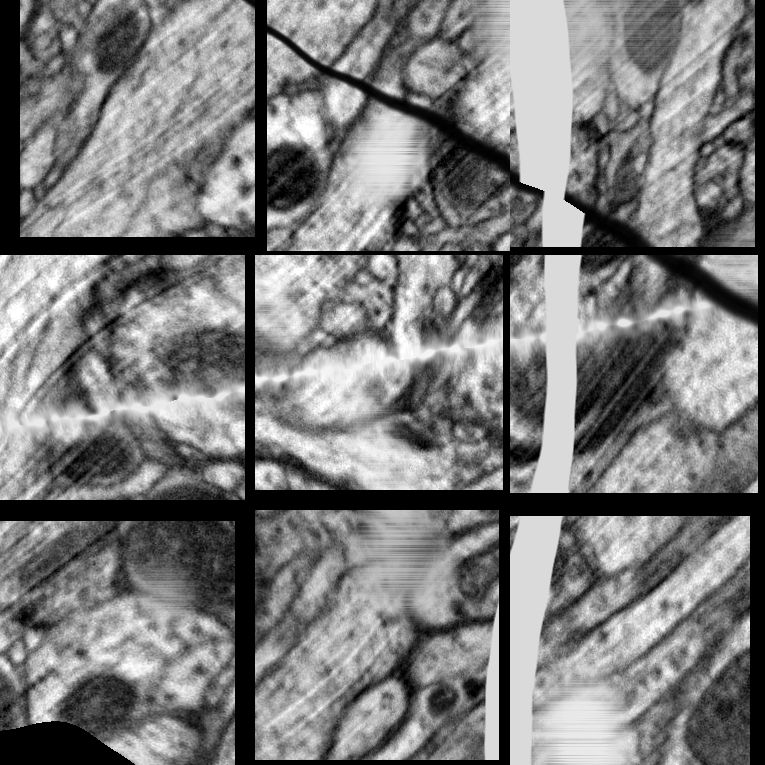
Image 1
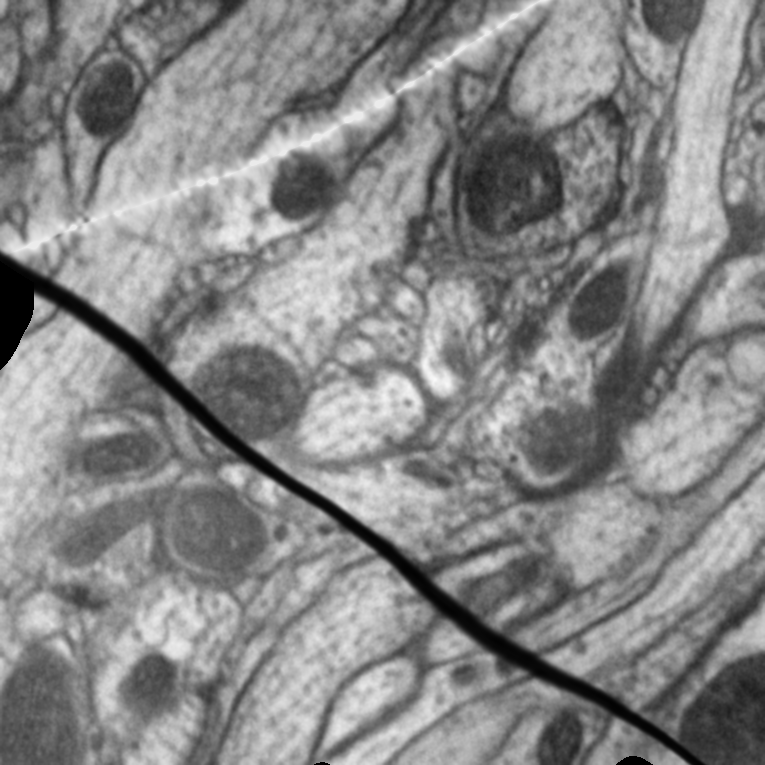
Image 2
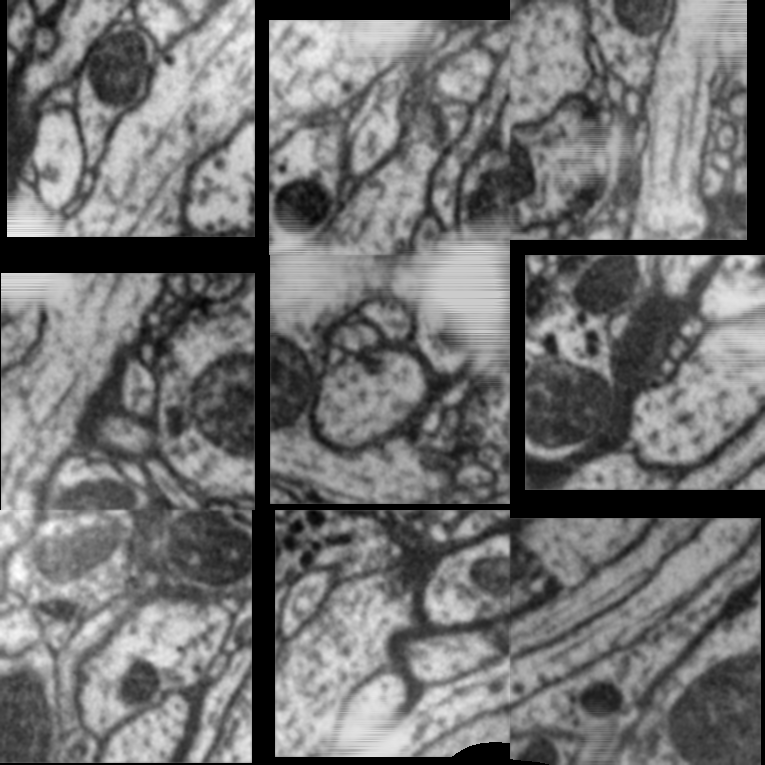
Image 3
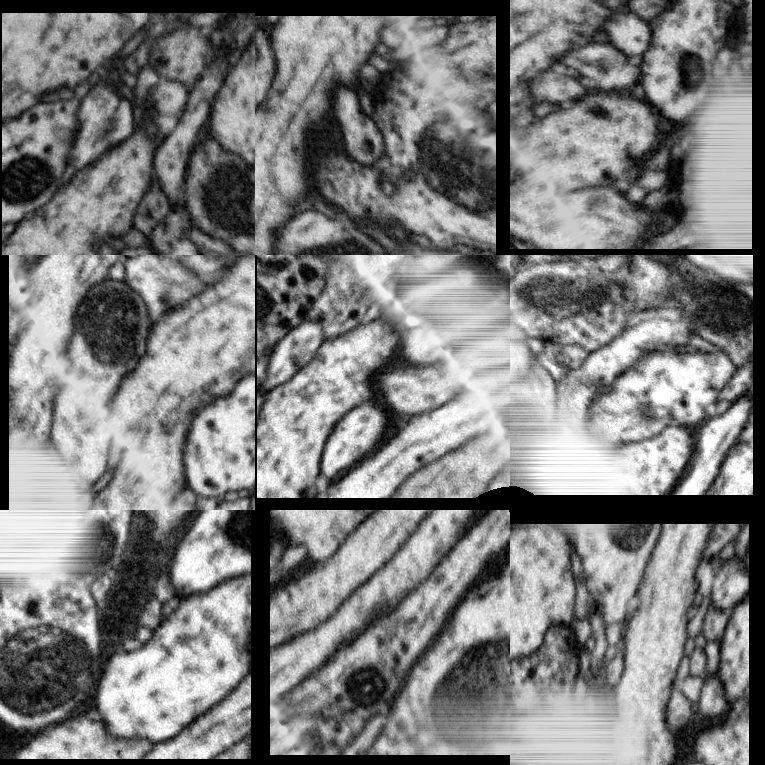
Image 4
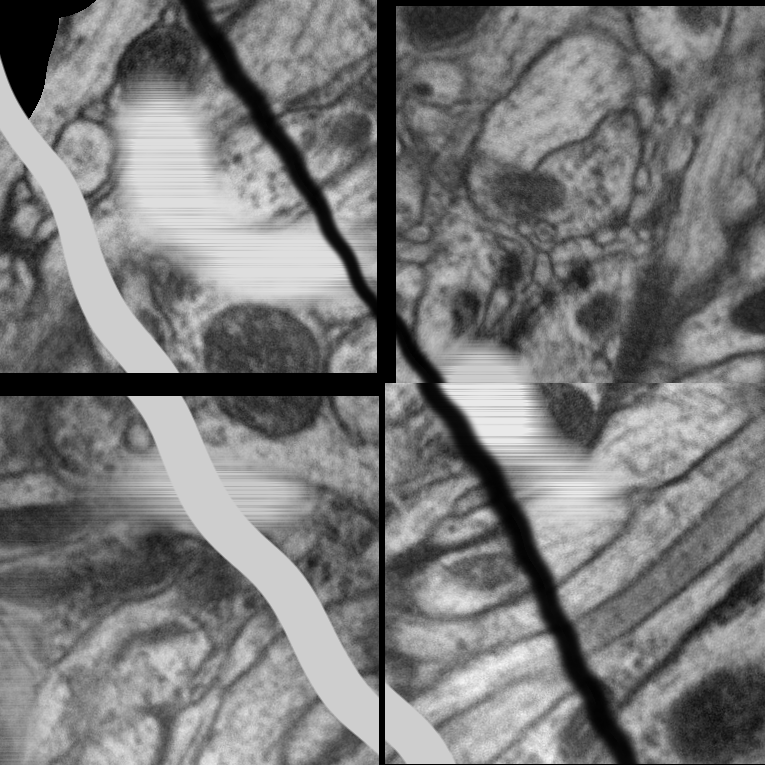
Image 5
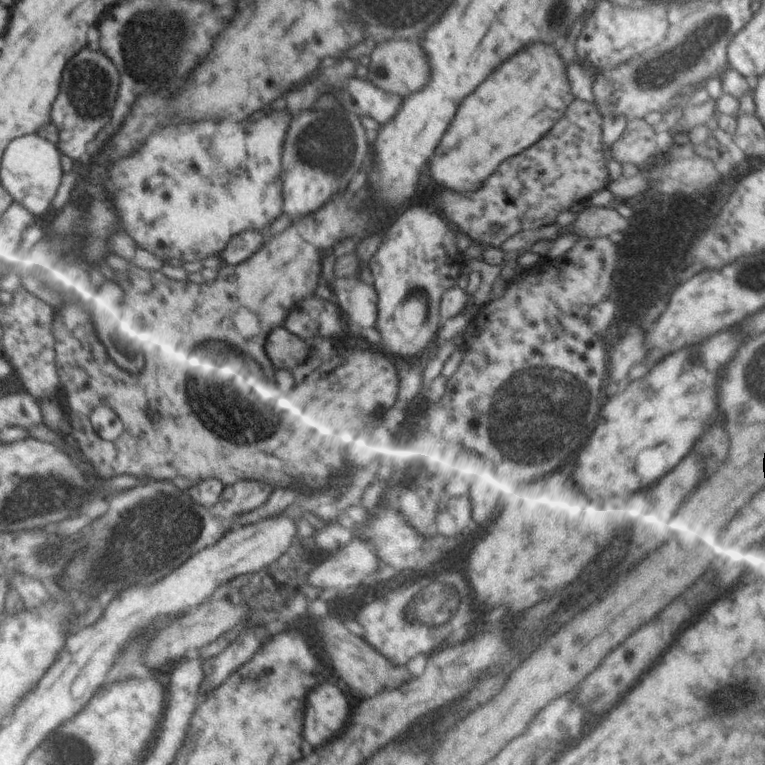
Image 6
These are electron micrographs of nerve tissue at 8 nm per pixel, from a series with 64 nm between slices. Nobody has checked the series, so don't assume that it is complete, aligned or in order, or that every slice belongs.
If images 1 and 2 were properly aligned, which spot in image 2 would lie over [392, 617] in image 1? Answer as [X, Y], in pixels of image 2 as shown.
[411, 597]

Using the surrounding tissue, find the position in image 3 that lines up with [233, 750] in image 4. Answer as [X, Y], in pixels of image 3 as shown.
[752, 475]

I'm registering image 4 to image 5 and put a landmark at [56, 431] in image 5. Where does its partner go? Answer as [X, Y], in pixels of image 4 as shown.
[315, 174]

